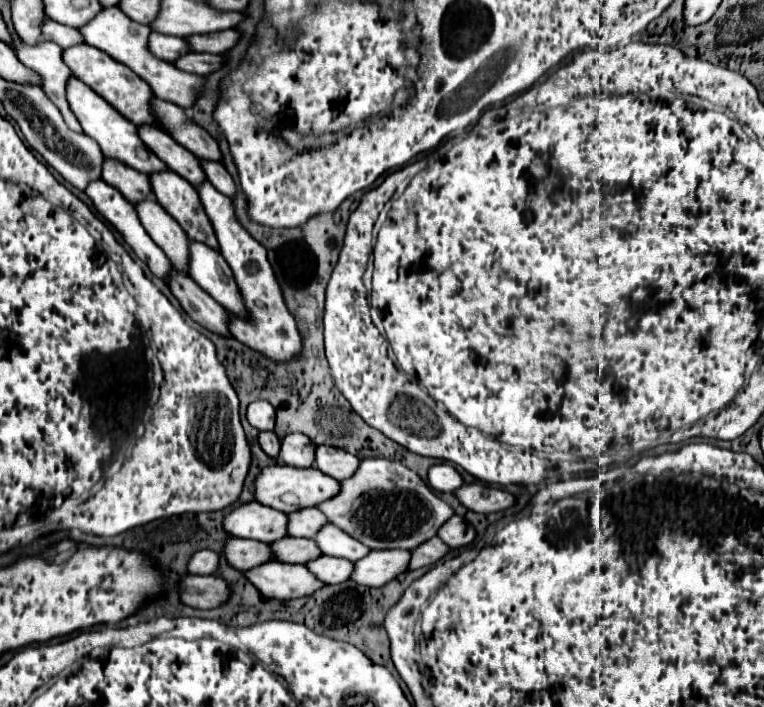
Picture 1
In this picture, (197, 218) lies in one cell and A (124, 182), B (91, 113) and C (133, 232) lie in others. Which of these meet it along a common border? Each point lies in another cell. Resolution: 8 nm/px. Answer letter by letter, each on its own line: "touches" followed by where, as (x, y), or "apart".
A: touches (151, 187)
B: touches (158, 172)
C: apart

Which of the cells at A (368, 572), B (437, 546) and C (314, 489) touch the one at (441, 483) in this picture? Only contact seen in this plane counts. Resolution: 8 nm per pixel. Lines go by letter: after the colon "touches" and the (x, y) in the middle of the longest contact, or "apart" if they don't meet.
A: apart
B: apart
C: apart

